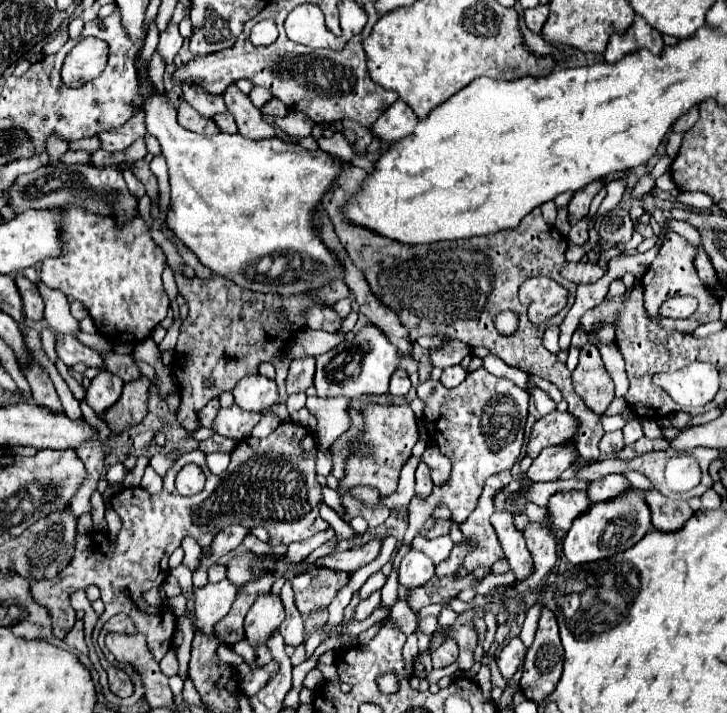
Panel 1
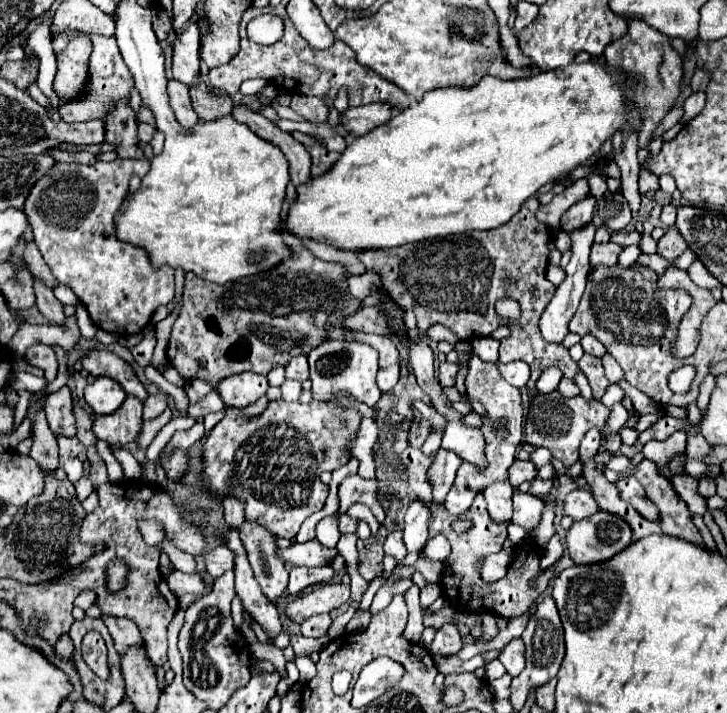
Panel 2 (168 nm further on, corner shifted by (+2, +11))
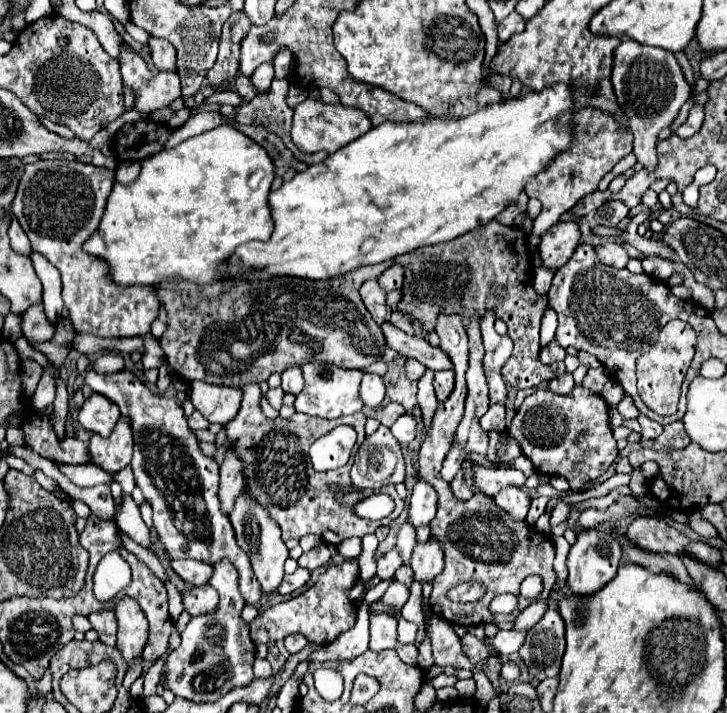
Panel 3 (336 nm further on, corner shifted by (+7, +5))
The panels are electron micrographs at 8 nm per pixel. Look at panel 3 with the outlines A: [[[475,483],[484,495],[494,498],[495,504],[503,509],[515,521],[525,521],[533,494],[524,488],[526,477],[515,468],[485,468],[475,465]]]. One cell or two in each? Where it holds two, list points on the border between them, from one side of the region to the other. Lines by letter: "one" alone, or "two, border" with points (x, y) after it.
A: two, border (523, 487), (511, 485), (499, 491), (493, 497)

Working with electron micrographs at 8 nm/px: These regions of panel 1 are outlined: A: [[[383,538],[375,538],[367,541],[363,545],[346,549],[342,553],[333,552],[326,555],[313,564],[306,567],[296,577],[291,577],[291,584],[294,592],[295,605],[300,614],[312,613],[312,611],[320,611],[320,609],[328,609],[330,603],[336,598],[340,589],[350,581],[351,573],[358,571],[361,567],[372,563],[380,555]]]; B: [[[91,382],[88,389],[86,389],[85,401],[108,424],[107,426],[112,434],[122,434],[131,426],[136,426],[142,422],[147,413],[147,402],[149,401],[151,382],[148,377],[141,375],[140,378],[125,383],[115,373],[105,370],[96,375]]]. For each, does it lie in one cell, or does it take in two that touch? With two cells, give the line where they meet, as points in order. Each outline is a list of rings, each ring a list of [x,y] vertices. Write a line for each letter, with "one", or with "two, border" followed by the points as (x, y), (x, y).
A: two, border (312, 565), (332, 569), (351, 572)
B: two, border (125, 383), (121, 388), (117, 401), (100, 415)

